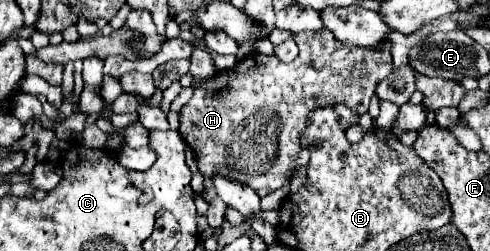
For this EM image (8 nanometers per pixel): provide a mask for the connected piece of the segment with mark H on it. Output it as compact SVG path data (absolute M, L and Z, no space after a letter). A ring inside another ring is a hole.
M327 28L319 30L319 32L299 32L297 34L297 46L299 46L299 56L291 62L291 64L285 64L281 62L277 56L265 56L265 54L259 54L259 52L253 52L249 56L245 56L235 68L231 70L223 70L223 72L217 72L215 76L207 78L207 80L193 80L193 98L181 108L179 116L181 116L181 134L185 138L185 142L189 142L189 146L193 148L195 156L197 156L197 166L199 166L199 172L203 176L225 176L225 178L237 178L237 180L245 180L249 184L255 184L255 188L259 188L261 184L261 178L263 178L263 192L267 194L267 190L277 190L277 188L283 188L289 184L289 180L293 178L293 160L295 156L301 152L301 146L299 146L299 132L303 132L303 124L307 124L307 116L311 114L311 108L321 108L321 106L331 106L331 104L347 104L347 108L351 108L351 112L355 114L363 114L367 112L369 108L369 100L371 96L375 94L375 88L377 84L387 78L392 72L392 56L391 56L391 40L387 38L387 44L383 44L383 48L379 48L381 52L367 52L365 48L347 48L345 44L339 44L339 40L335 40L331 36L331 32L327 32Z

